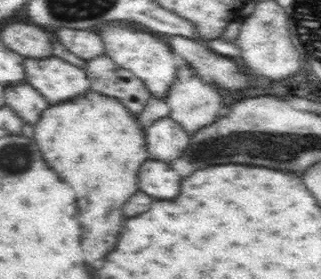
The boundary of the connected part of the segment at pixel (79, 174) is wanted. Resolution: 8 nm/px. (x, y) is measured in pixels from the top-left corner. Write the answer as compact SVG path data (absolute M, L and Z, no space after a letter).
M92 89L68 102L51 102L33 127L33 138L45 161L75 191L79 211L83 213L81 245L85 249L85 261L95 263L117 243L117 235L123 227L123 223L119 223L123 219L121 207L139 189L139 167L153 159L146 146L144 130L137 115L131 113L121 99Z

